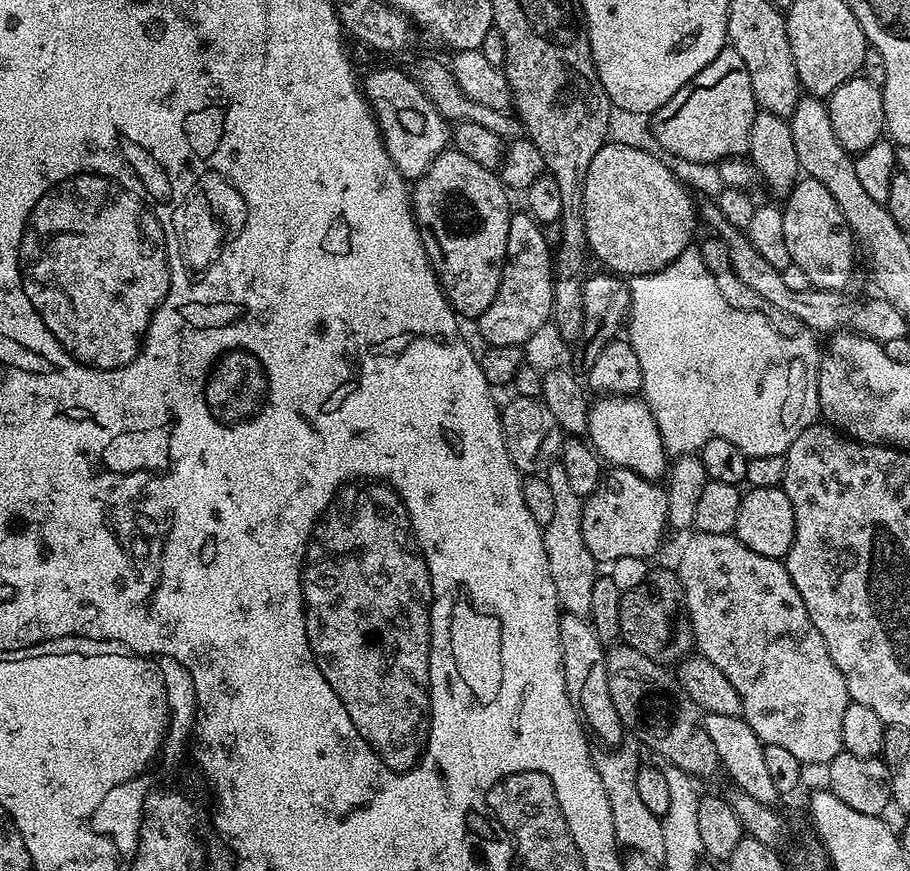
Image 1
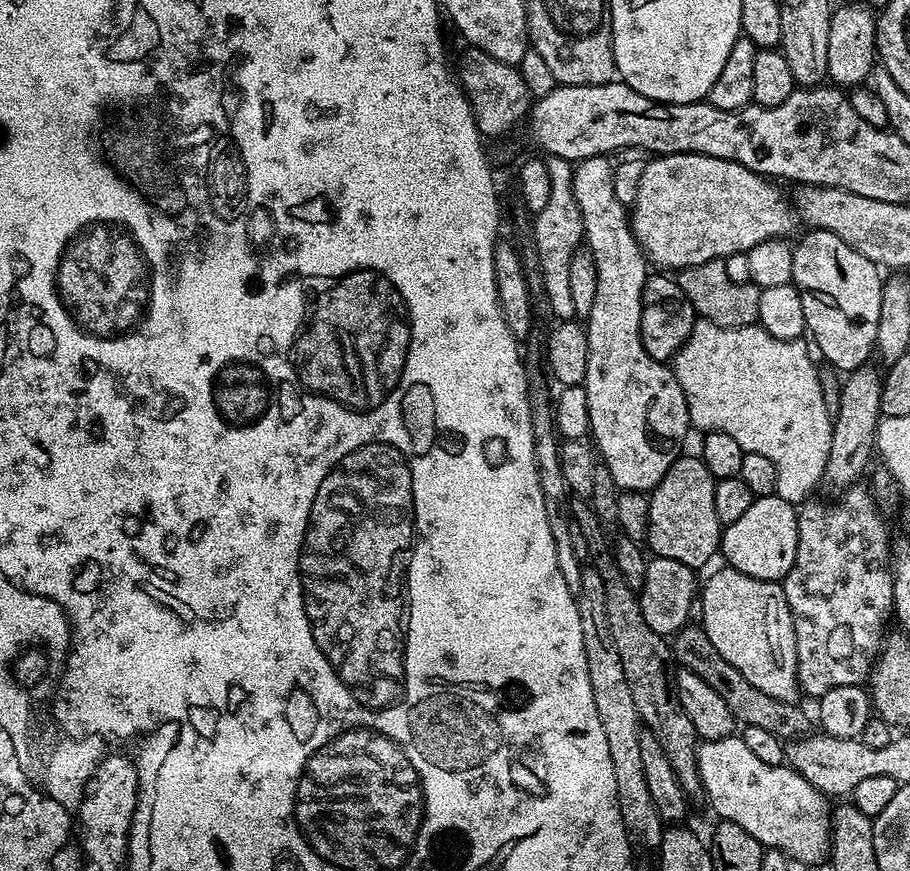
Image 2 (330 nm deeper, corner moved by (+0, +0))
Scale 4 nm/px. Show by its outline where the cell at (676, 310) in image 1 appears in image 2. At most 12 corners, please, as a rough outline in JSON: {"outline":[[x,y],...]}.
{"outline":[[697,319],[670,364],[689,425],[821,487],[834,419],[813,353]]}

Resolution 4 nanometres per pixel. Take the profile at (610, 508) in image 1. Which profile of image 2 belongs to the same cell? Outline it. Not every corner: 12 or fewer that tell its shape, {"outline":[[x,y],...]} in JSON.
{"outline":[[682,454],[648,496],[652,556],[720,551],[716,477]]}

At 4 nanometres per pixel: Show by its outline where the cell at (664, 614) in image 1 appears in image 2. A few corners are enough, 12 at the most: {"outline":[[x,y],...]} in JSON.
{"outline":[[676,633],[670,652],[683,671],[718,690],[737,725],[785,742],[809,731],[799,703],[750,686],[706,638]]}

